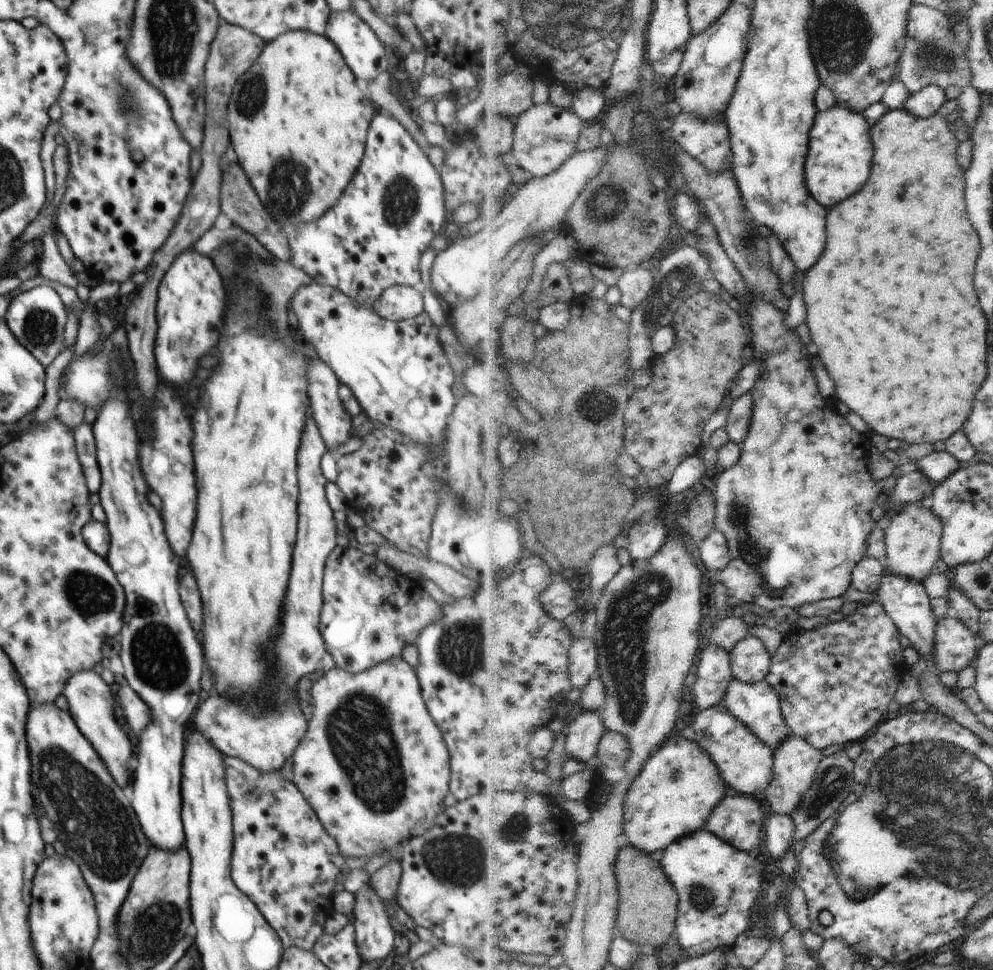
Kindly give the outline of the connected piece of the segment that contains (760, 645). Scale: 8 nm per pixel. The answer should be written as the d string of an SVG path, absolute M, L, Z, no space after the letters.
M749 635L731 653L735 679L757 684L767 681L771 674L774 656L766 644L756 636Z

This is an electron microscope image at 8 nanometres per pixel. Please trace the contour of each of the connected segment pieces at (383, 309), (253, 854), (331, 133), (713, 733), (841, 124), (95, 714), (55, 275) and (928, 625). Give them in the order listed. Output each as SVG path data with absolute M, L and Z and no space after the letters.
M391 286L374 301L372 308L386 320L401 321L424 312L424 301L414 287Z
M222 756L233 818L232 880L252 899L266 922L278 933L285 949L300 947L312 951L324 934L324 923L334 912L336 878L340 871L345 871L345 858L336 839L322 826L316 811L306 802L298 787L284 779L280 771L261 771L241 758Z
M289 30L267 41L251 68L236 82L228 102L228 126L236 158L279 228L315 223L338 202L359 169L377 106L356 86L355 74L338 47L328 37L313 32Z
M722 705L702 711L694 723L696 741L708 750L730 789L740 795L758 796L767 792L775 774L775 751L740 718Z
M834 106L828 112L819 112L816 118L814 129L811 131L810 155L806 162L806 178L808 180L808 188L812 194L816 194L814 198L820 198L820 202L824 202L824 206L836 206L852 196L856 196L858 192L862 192L872 176L872 168L874 168L876 146L872 140L872 126L868 122L868 118L864 116L864 112L854 112L848 106Z
M92 670L78 671L73 674L64 687L63 694L68 701L68 712L79 726L80 732L92 743L94 750L104 758L104 764L112 778L120 788L128 788L132 784L132 756L134 748L132 742L128 740L128 734L122 729L122 726L116 721L116 712L114 712L115 692L114 687L110 686L101 676L95 674Z
M56 229L48 231L41 238L43 254L38 260L38 272L46 280L58 280L58 282L70 286L70 288L76 288L79 281L59 251L57 233Z
M887 570L884 576L882 589L878 590L878 598L882 600L884 608L888 614L894 618L894 622L900 628L902 635L911 641L918 654L925 656L932 665L932 652L934 652L935 627L938 620L935 619L934 611L931 607L931 598L928 595L928 588L924 582L900 574L892 574Z

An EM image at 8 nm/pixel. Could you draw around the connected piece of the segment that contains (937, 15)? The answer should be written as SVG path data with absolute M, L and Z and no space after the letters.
M915 4L909 20L908 41L902 61L899 63L898 80L908 86L911 94L918 94L929 85L940 86L944 91L948 86L971 86L974 76L969 56L966 56L966 50L956 41L947 16L937 8Z

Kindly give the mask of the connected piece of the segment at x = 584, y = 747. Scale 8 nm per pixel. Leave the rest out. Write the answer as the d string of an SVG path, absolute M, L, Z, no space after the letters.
M584 712L569 727L567 754L588 765L596 763L600 744L608 731L602 712Z

